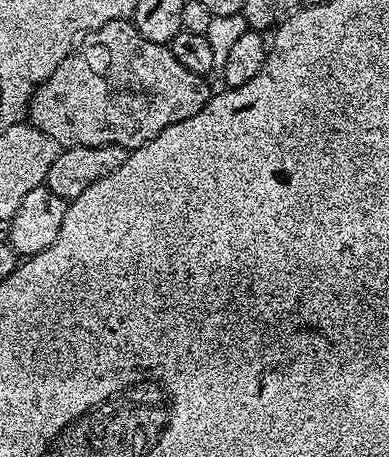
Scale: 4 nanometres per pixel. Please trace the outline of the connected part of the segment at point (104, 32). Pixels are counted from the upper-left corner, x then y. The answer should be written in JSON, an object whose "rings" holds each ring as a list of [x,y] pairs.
{"rings":[[[119,18],[79,39],[66,60],[32,93],[28,118],[60,148],[114,144],[133,152],[159,138],[170,124],[202,112],[210,97],[204,82],[201,75],[182,68],[167,45],[146,40],[132,21]]]}

